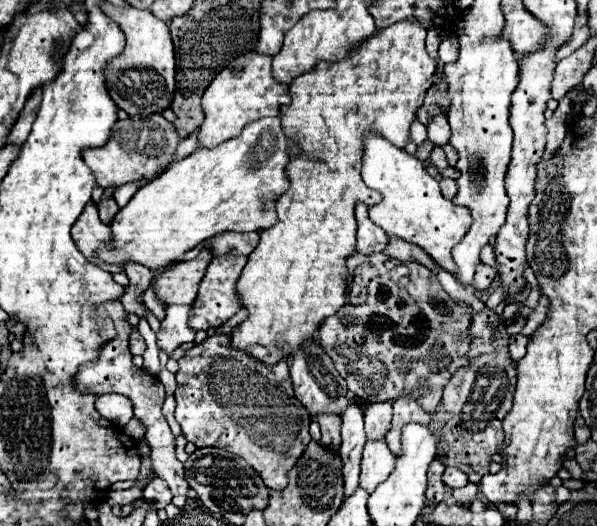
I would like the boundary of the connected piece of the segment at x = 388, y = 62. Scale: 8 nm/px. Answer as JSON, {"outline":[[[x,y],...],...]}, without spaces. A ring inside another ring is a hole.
{"outline":[[[400,21],[388,29],[380,29],[378,37],[370,37],[362,47],[338,63],[318,63],[312,73],[298,77],[290,85],[292,103],[282,109],[282,127],[290,145],[300,147],[300,155],[292,155],[286,165],[290,179],[288,191],[276,201],[278,223],[260,233],[256,251],[248,257],[248,263],[236,283],[236,293],[246,307],[248,317],[232,329],[230,345],[246,351],[264,365],[276,365],[278,361],[292,357],[304,341],[314,337],[314,331],[322,321],[334,315],[346,305],[346,259],[356,253],[356,203],[376,205],[382,195],[364,185],[360,177],[360,159],[364,151],[364,133],[384,133],[384,139],[404,149],[410,141],[410,125],[416,119],[416,111],[422,107],[426,91],[432,87],[432,75],[436,61],[424,49],[426,31],[420,23]]]}

